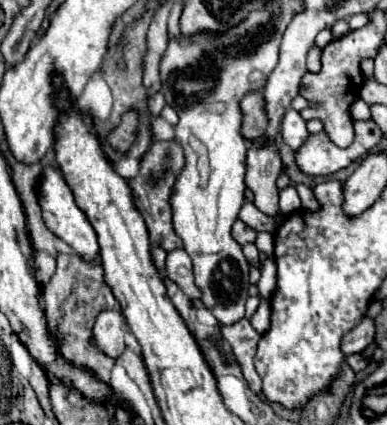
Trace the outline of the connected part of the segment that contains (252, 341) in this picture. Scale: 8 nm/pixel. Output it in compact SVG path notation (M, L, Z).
M241 319L233 325L225 325L221 327L225 341L231 345L231 351L243 371L243 377L249 383L249 389L259 393L261 391L261 377L257 375L255 367L253 367L253 357L257 351L257 343L261 339L261 335L251 327L251 323L247 319Z

